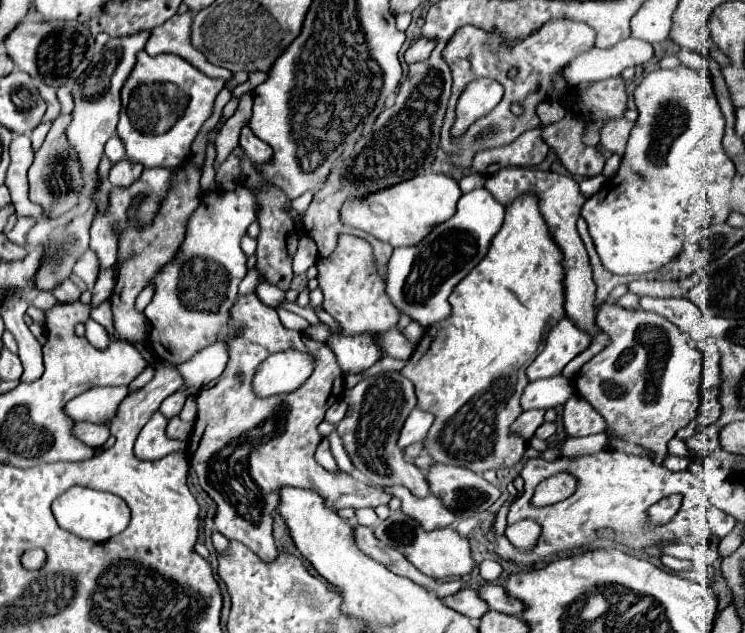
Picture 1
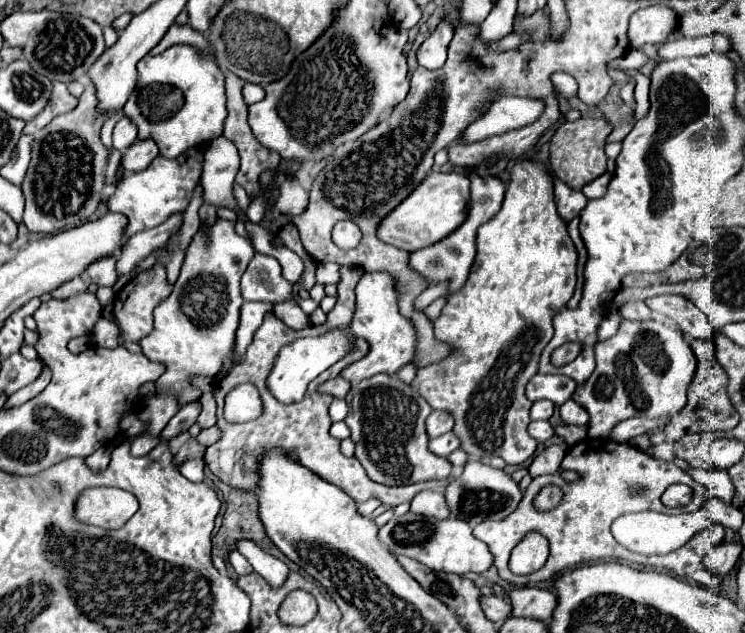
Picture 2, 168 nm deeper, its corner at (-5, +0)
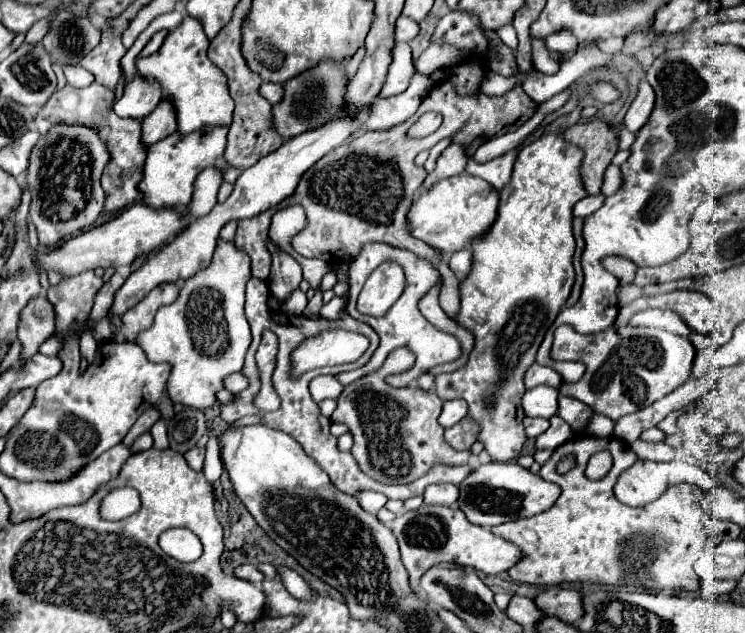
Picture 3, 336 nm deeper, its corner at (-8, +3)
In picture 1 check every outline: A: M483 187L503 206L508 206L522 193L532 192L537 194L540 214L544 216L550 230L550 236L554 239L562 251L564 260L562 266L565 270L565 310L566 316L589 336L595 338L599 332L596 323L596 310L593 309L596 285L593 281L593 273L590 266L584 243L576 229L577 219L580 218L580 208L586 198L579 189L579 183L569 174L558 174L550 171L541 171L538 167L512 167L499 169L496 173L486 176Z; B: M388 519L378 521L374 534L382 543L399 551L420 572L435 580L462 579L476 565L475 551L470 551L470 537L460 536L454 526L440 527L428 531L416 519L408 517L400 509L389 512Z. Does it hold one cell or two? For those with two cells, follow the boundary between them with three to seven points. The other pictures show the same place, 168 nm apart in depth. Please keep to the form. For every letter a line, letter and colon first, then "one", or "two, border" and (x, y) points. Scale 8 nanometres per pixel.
A: one
B: one

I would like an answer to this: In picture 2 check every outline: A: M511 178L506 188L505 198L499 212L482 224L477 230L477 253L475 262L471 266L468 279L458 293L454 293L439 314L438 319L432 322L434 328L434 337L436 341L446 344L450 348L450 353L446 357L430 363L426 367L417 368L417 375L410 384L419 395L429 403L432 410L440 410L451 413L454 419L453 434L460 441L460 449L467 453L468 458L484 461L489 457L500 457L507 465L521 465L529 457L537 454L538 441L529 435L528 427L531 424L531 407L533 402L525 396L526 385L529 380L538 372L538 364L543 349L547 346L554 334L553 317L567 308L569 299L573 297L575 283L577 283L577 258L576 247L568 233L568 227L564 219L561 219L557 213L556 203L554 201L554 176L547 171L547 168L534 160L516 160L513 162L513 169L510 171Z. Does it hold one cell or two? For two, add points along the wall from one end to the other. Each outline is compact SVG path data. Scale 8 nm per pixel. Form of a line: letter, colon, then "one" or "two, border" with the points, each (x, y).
A: one

